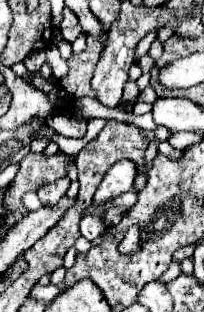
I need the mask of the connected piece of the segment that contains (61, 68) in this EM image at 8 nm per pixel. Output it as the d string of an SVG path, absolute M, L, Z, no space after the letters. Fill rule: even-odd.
M48 52L48 60L52 60L53 75L57 79L61 79L67 75L69 71L68 62L66 62L66 60L62 60L56 52Z

